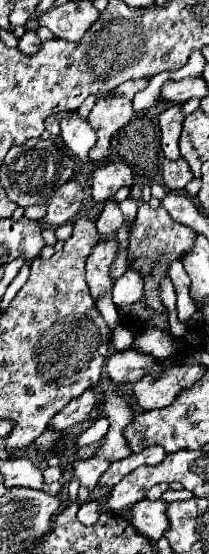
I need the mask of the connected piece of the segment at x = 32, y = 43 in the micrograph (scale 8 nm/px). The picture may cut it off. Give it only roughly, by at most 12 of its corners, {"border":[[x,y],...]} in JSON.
{"border":[[27,31],[19,49],[27,55],[37,53],[41,39],[35,31]]}

